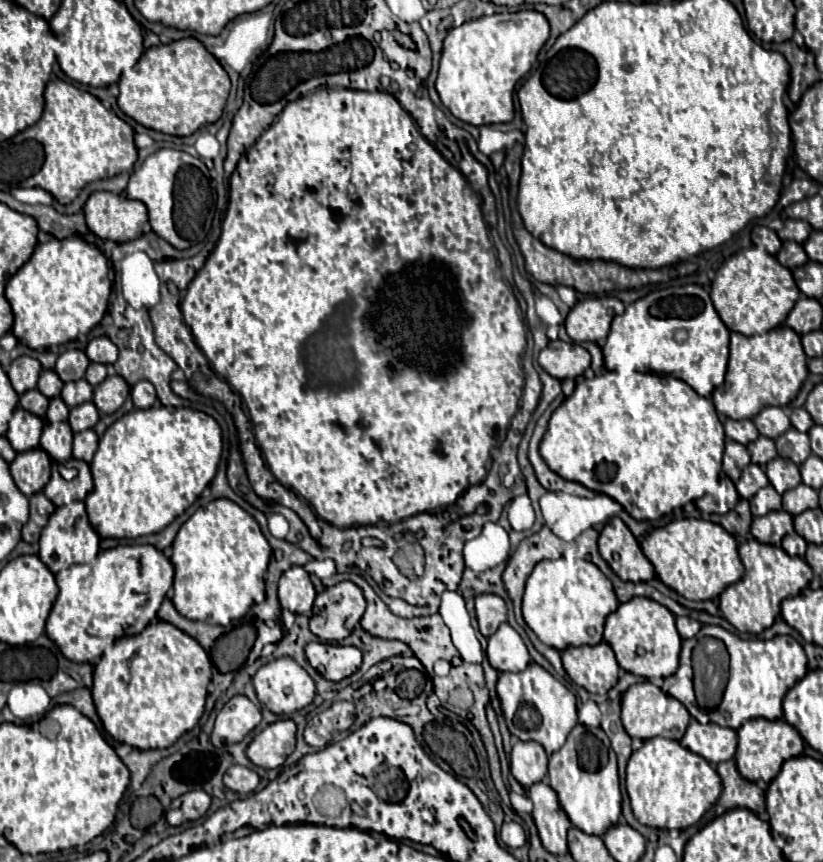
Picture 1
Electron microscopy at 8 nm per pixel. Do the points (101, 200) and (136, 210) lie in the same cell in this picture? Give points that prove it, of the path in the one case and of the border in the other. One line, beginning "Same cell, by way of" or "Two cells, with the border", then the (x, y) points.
Same cell, by way of (108, 196)

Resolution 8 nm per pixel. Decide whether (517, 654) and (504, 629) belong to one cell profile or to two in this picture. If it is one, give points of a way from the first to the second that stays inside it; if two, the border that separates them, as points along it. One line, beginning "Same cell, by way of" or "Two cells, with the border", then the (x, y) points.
Same cell, by way of (510, 642)

